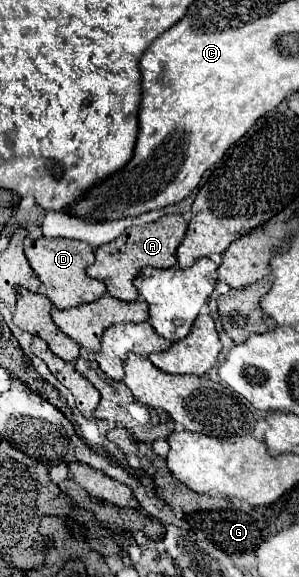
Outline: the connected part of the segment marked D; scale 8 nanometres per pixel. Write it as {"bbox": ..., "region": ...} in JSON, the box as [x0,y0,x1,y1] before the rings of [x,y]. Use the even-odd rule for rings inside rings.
{"bbox":[25,237,106,309],"region":[[[39,237],[31,241],[31,245],[25,249],[25,257],[33,267],[35,275],[39,277],[39,281],[45,285],[47,299],[57,309],[90,303],[100,299],[106,293],[106,287],[101,281],[91,279],[85,273],[85,269],[93,263],[93,249],[83,241],[65,239],[65,237],[53,237],[53,239]]]}

